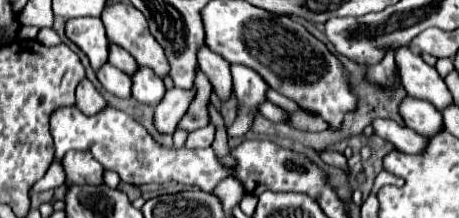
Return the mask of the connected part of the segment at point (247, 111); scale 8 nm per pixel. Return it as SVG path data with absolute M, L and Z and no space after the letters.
M238 64L232 66L232 80L234 80L234 96L238 100L238 114L234 124L228 126L228 136L242 138L252 128L254 116L260 112L260 104L266 102L270 86L262 82L258 72Z

